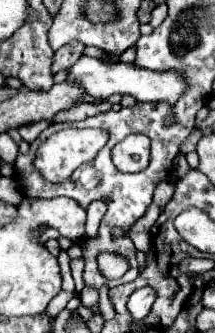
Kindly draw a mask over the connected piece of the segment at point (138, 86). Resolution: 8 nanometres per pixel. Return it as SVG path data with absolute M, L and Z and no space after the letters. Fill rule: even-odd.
M81 56L77 64L69 68L67 80L71 84L79 84L93 98L109 98L113 94L131 94L141 102L167 100L169 104L175 104L177 98L187 90L185 80L177 72L151 72L151 70L137 68L133 64L123 64L123 62L107 64L103 60L89 58L89 56Z

